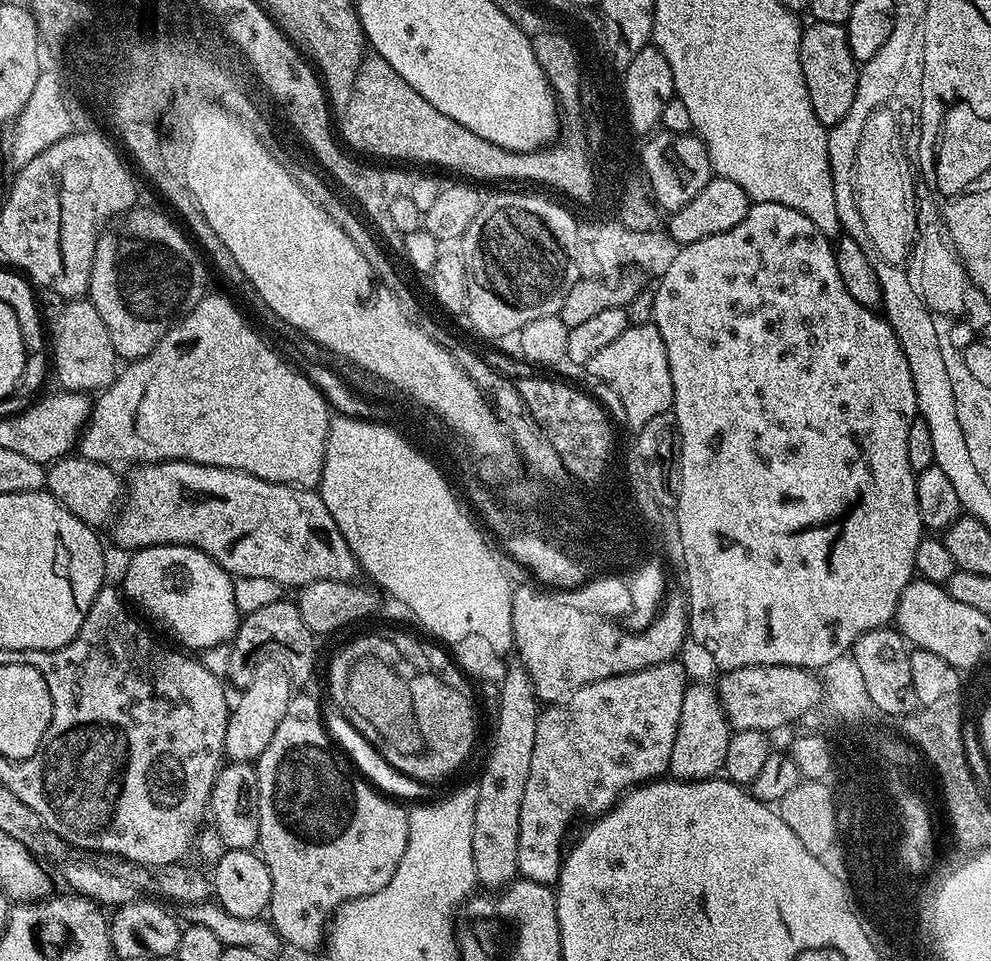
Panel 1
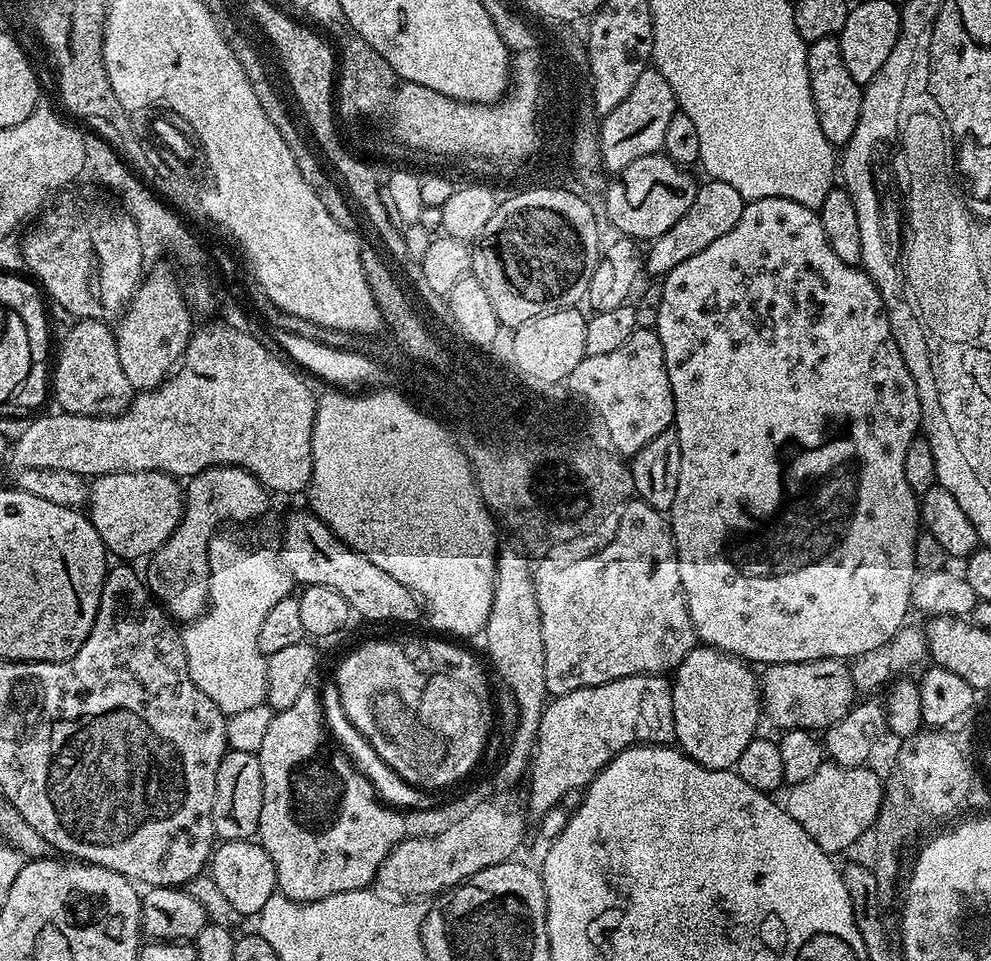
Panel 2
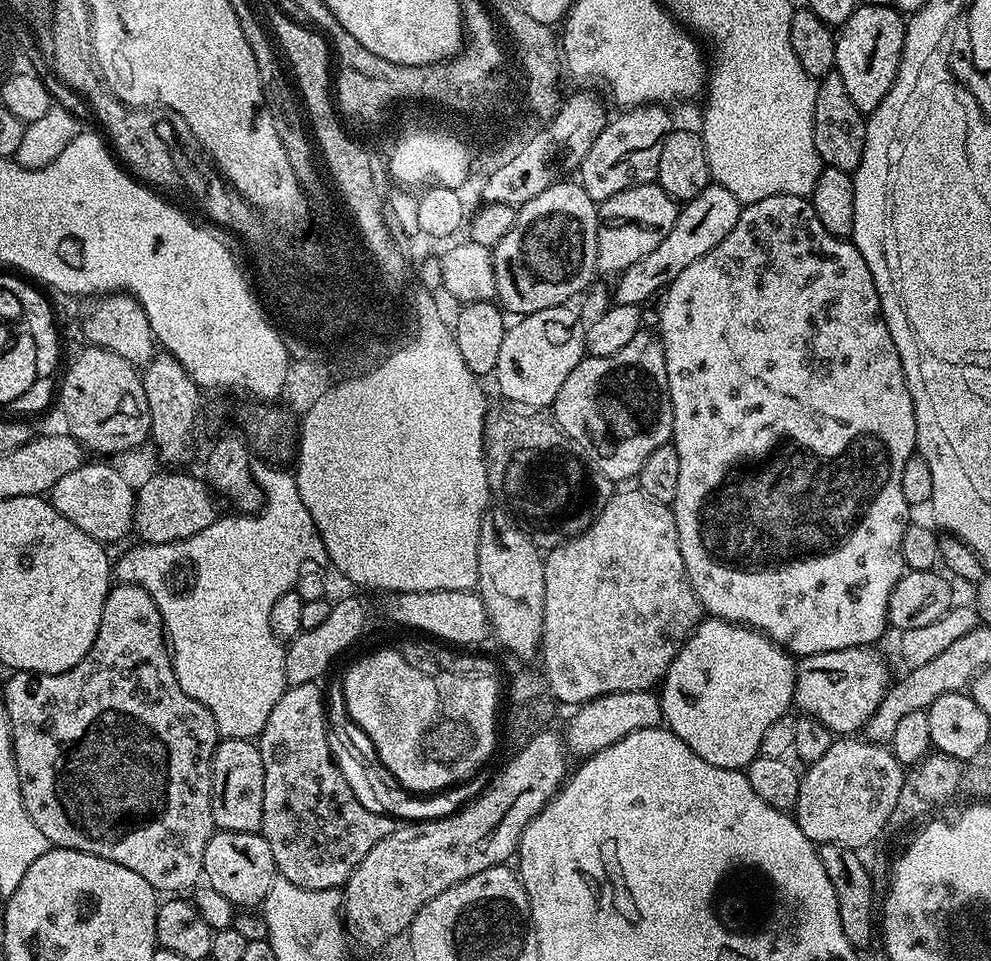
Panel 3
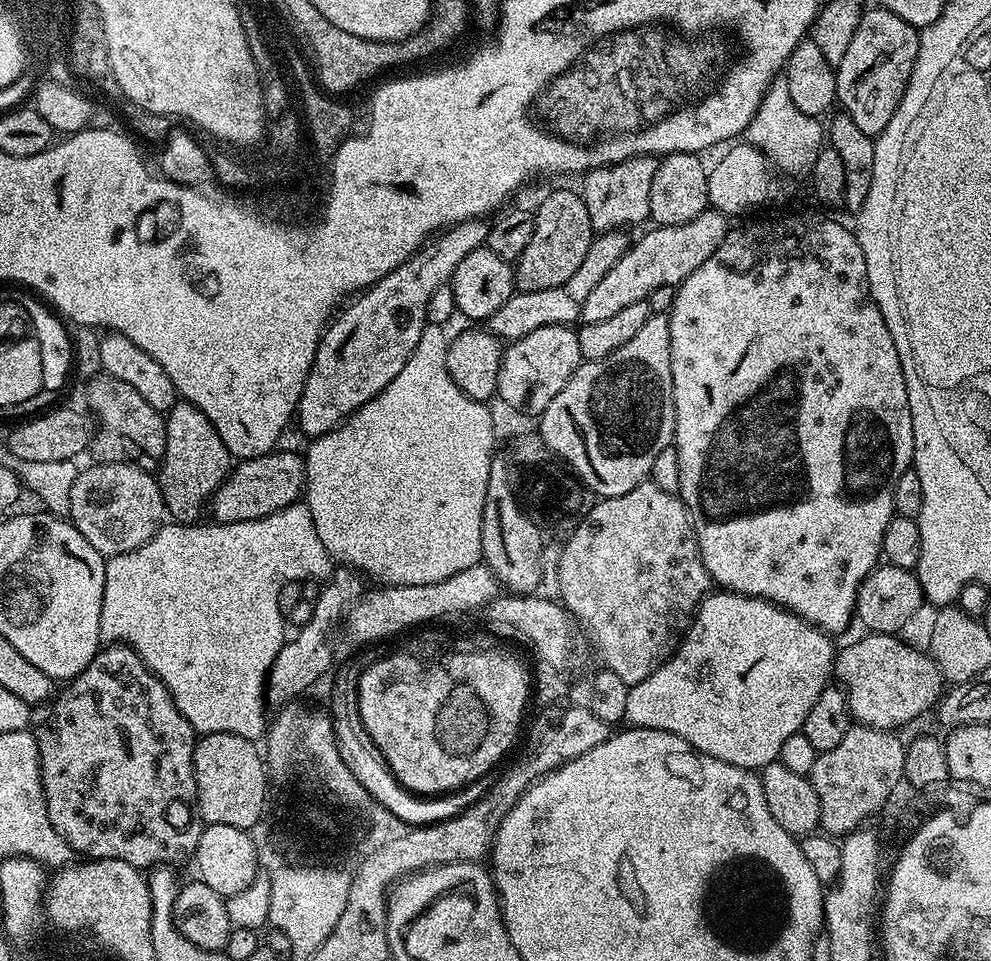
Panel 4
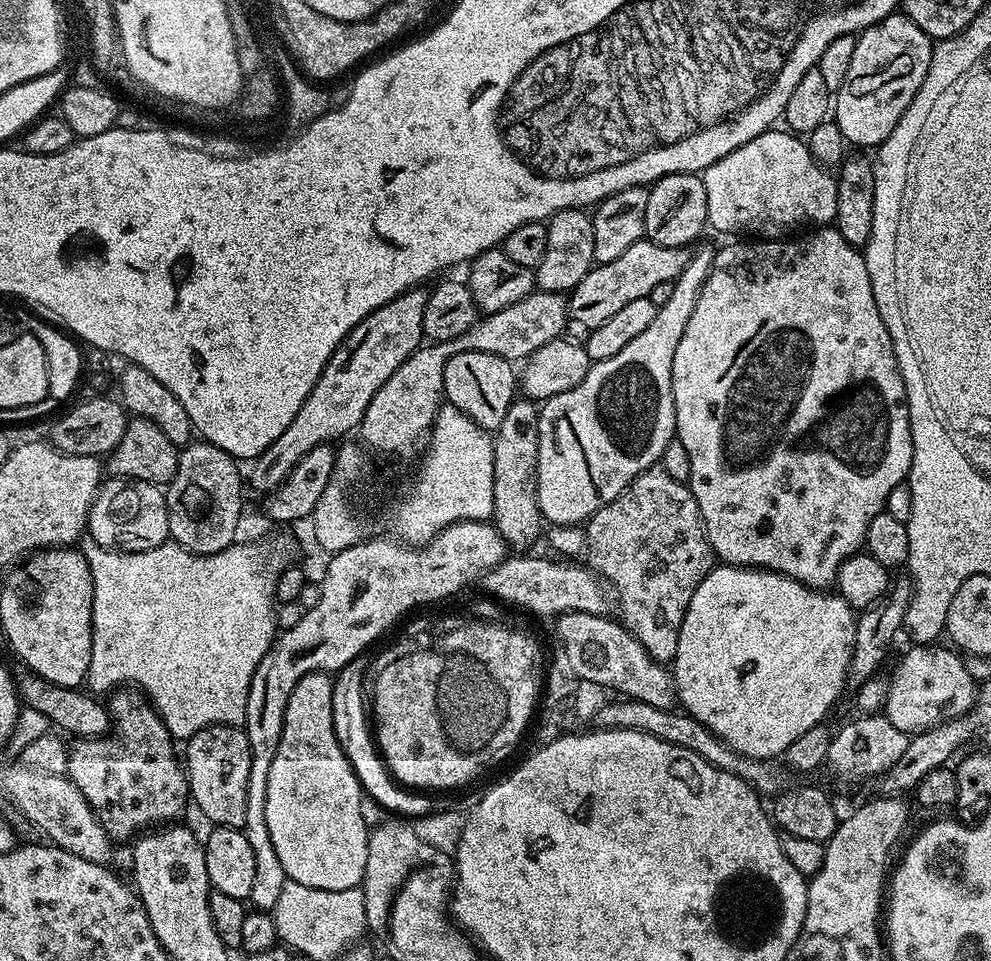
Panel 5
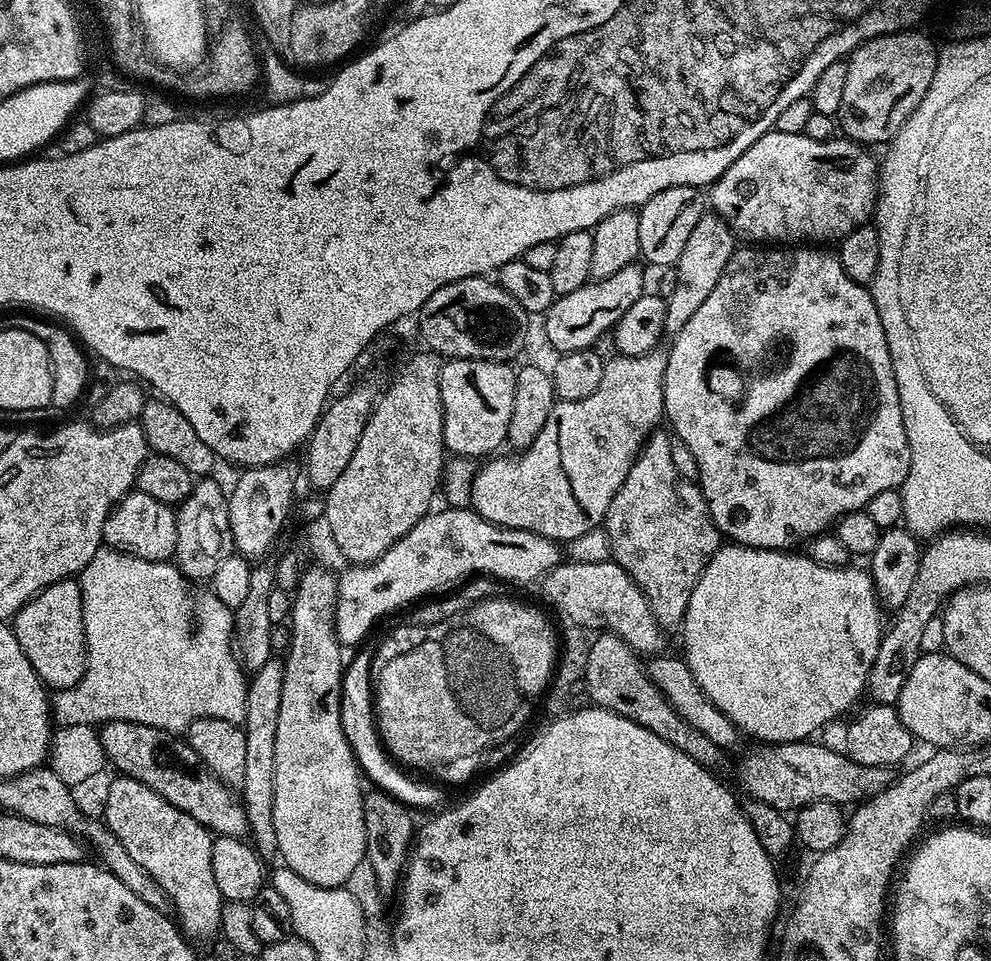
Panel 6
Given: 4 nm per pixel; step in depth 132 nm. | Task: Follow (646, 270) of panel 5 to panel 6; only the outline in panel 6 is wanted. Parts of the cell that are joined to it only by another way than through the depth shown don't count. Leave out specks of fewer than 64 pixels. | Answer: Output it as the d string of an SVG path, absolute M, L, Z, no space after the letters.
M636 264L618 270L618 274L612 274L605 280L592 280L570 294L557 296L555 302L542 316L544 336L560 354L592 348L595 340L604 331L605 335L615 328L618 318L622 318L622 314L630 310L630 306L634 306L634 302L638 302L638 298L645 295L645 292L644 272Z

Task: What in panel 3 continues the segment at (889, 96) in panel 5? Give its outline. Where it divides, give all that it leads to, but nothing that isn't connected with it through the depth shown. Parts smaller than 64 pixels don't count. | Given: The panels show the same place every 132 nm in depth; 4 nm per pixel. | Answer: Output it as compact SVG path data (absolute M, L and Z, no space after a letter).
M875 2L861 3L839 29L836 37L835 71L846 85L850 102L862 113L872 112L894 86L904 45L905 17L894 8L878 6Z

